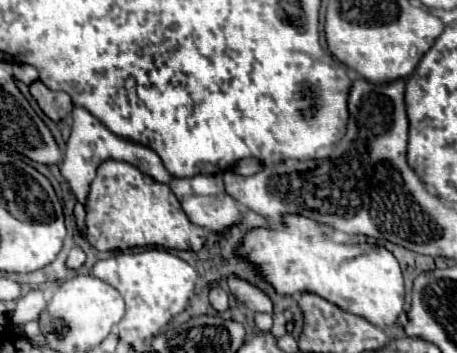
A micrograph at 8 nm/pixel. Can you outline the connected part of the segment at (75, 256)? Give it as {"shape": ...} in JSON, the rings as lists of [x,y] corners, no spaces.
{"shape":[[[73,246],[69,252],[69,258],[67,258],[67,266],[69,268],[81,268],[83,262],[85,262],[85,252],[79,246]]]}

